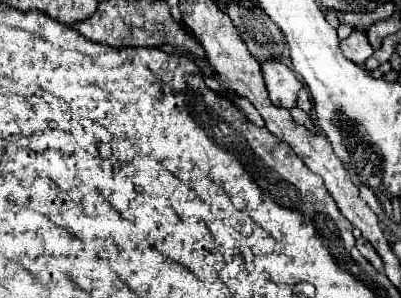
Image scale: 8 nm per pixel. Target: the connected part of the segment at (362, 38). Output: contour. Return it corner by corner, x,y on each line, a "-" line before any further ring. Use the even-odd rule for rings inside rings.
351,33
347,39
341,41
341,51
357,65
363,65
373,55
373,47
369,45
365,33

